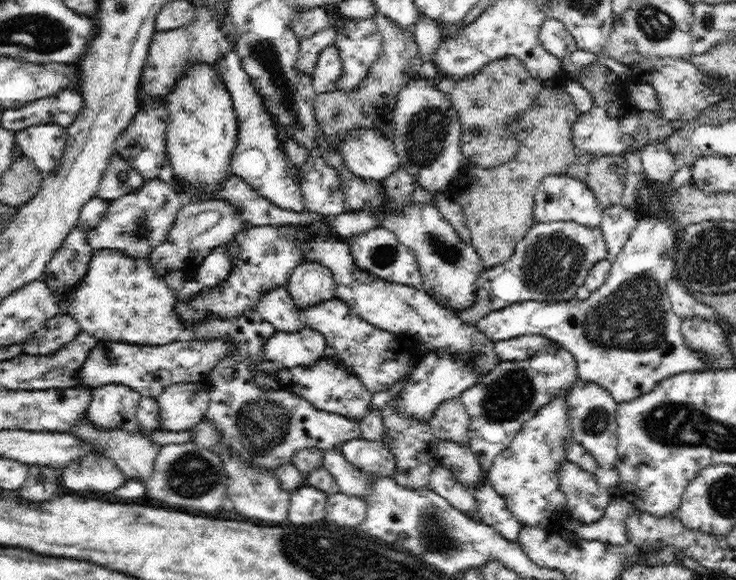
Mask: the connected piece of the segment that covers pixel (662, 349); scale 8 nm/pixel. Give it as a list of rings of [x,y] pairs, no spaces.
[[[670,213],[660,216],[641,216],[620,254],[611,263],[610,276],[600,289],[591,291],[588,298],[567,301],[522,301],[480,318],[476,327],[490,341],[508,340],[526,334],[544,336],[570,351],[577,362],[580,380],[596,383],[614,397],[617,403],[628,402],[650,393],[660,381],[680,373],[704,372],[704,357],[688,348],[681,330],[681,318],[674,314],[668,298],[668,284],[676,277],[674,264],[678,230],[672,226]]]

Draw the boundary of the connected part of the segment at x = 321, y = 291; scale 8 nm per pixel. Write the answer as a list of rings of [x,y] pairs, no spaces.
[[[312,261],[297,266],[289,276],[288,285],[288,294],[298,312],[306,312],[312,305],[323,304],[337,296],[332,272]]]

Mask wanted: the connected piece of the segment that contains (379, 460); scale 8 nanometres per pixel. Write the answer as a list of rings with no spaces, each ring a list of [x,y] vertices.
[[[362,437],[343,442],[335,448],[342,450],[344,458],[347,458],[356,468],[370,475],[390,477],[395,471],[394,457],[381,440],[364,440]]]

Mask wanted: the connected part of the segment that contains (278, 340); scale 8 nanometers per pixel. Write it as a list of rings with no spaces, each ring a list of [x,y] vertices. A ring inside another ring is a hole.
[[[305,327],[296,332],[276,331],[261,346],[266,362],[275,366],[310,366],[323,358],[328,344],[320,331]]]

